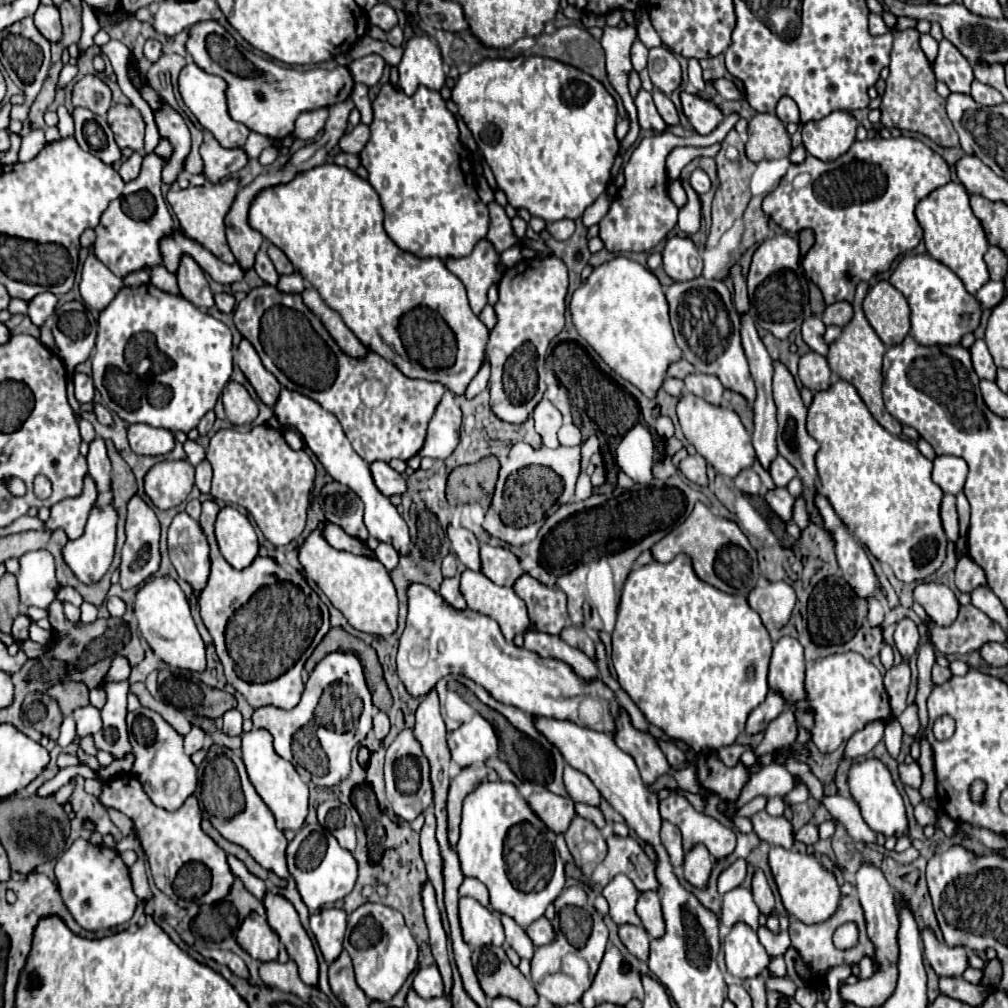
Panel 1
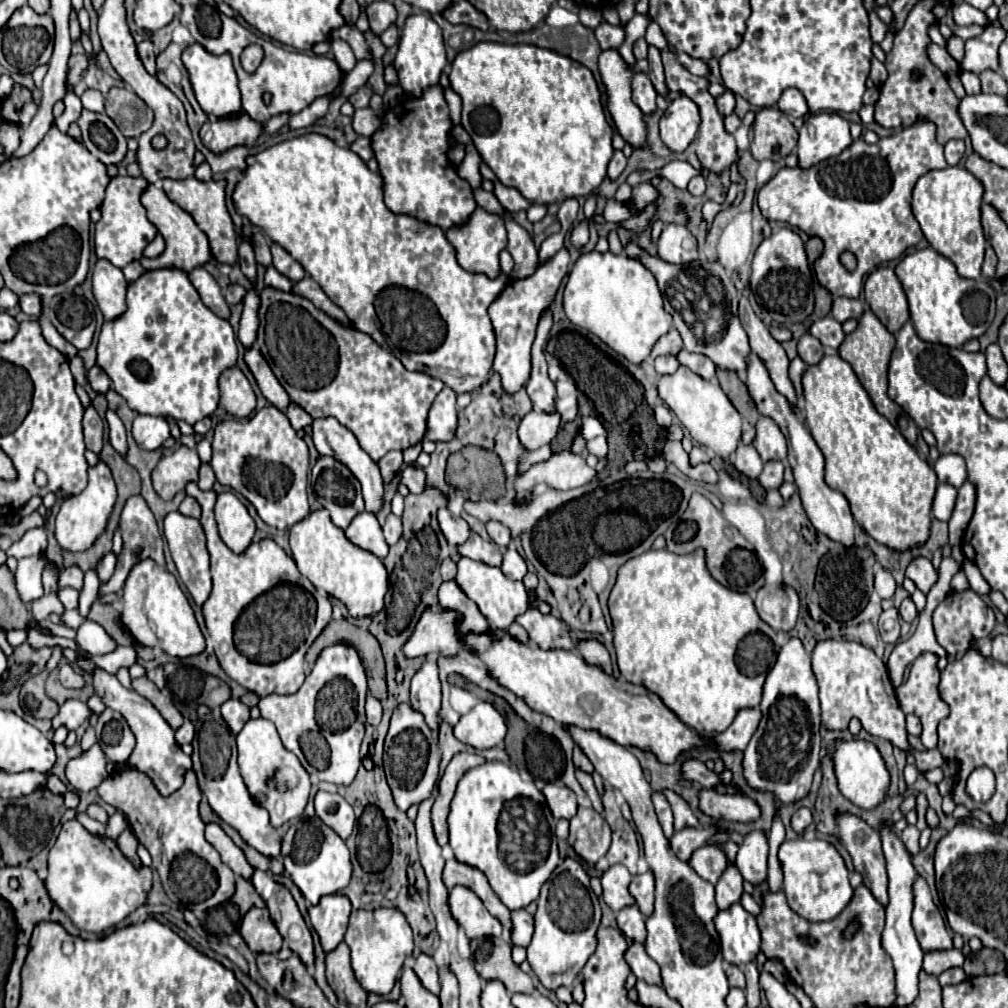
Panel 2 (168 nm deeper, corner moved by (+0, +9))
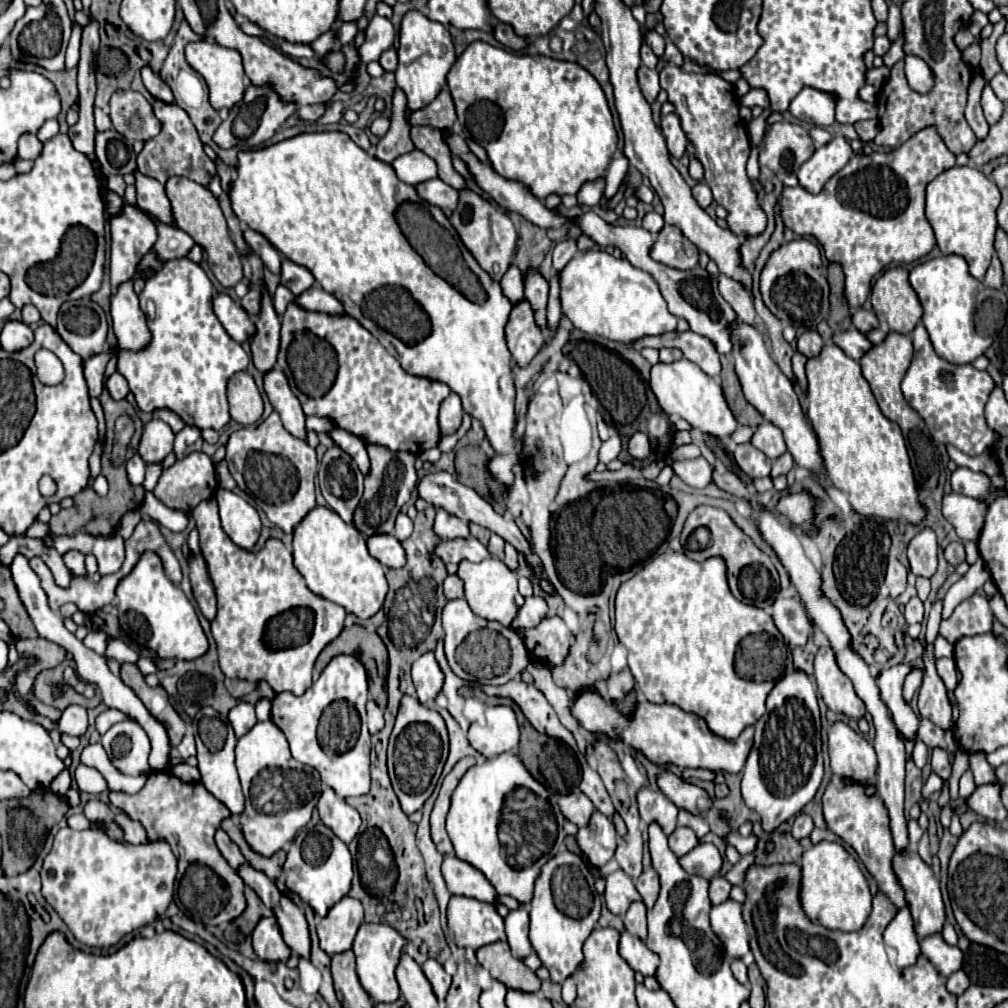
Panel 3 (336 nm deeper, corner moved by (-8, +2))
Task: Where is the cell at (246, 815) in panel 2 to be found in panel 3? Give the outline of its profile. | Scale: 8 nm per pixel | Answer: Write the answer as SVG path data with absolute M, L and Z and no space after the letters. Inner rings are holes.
M227 727L227 739L221 749L209 751L201 741L199 733L195 735L198 769L203 785L209 793L213 793L219 801L223 801L233 815L239 815L243 809L243 791L239 785L237 769L235 769L235 741L231 727ZM223 767L223 769L221 769Z

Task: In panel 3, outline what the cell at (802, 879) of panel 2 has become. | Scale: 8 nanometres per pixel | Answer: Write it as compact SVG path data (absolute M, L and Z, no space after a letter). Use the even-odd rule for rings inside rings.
M829 841L813 845L803 853L801 867L803 867L801 901L811 921L827 929L839 929L839 931L857 931L865 925L871 913L873 895L857 861L843 849L843 845Z

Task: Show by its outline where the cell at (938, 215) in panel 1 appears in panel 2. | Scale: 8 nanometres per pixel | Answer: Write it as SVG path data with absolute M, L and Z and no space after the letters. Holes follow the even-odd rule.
M949 166L931 170L919 178L913 190L913 214L933 250L949 258L963 278L981 278L987 240L981 228L983 184L965 168Z

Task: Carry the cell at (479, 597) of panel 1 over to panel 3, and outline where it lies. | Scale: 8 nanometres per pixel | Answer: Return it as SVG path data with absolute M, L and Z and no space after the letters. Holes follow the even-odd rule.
M487 557L479 563L461 561L459 569L457 569L457 577L461 577L465 583L465 601L469 603L469 607L475 615L489 619L489 621L499 621L505 627L511 625L511 621L515 619L515 613L519 611L519 605L523 605L523 601L525 601L517 591L515 571L511 571L497 557Z

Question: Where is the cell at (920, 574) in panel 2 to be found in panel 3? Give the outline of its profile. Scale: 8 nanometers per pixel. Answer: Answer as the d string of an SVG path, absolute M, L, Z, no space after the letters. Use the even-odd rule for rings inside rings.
M923 529L919 531L907 545L907 557L909 557L909 565L911 571L915 575L923 575L923 577L931 577L937 569L937 537L933 529Z

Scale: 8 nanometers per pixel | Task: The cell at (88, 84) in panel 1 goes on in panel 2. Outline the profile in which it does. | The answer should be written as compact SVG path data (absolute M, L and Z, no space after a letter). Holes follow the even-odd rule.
M85 90L81 94L81 102L83 102L83 108L91 110L91 112L105 112L105 106L103 106L103 94L99 90Z

